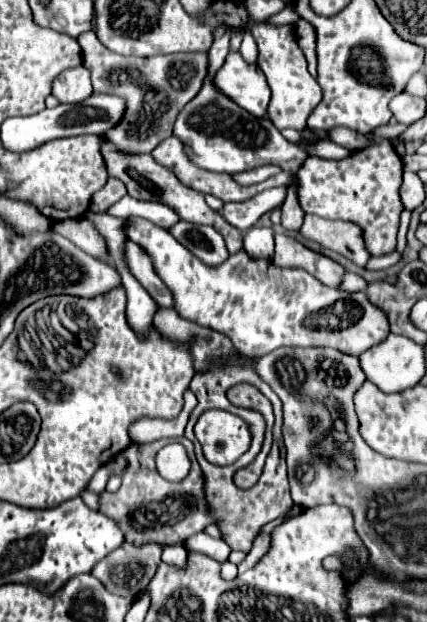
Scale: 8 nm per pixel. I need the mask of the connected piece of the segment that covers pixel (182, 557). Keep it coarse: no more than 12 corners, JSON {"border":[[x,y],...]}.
{"border":[[165,545],[163,563],[185,567],[189,551],[183,545]]}

